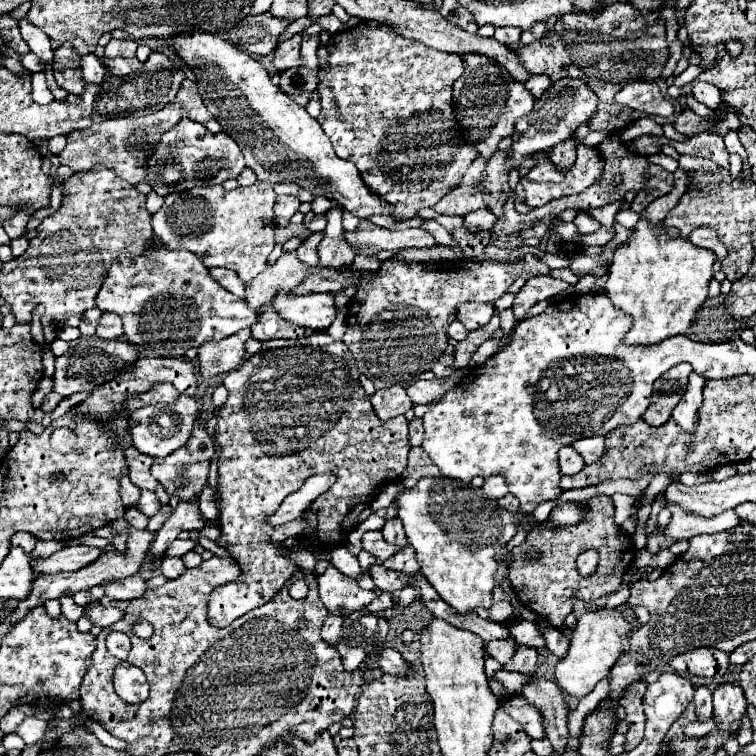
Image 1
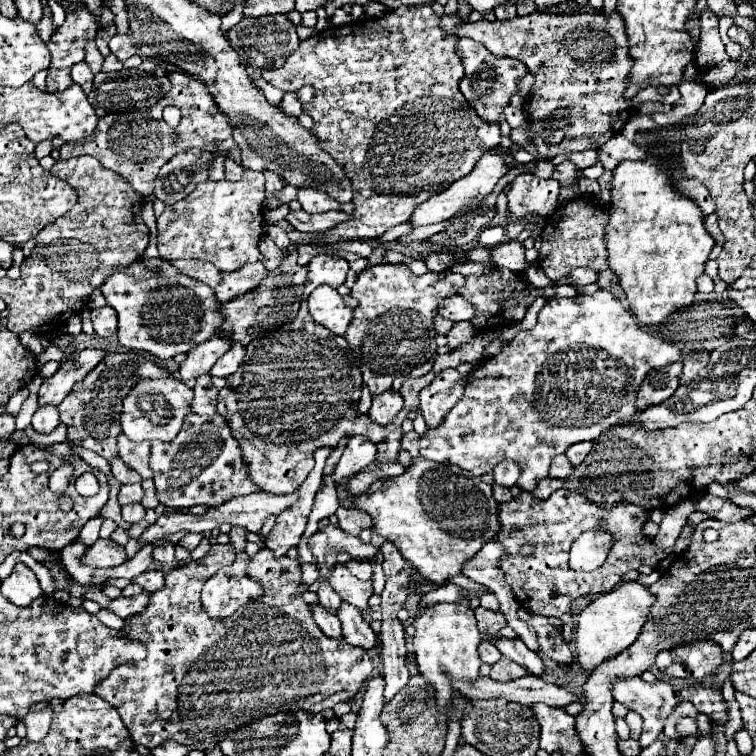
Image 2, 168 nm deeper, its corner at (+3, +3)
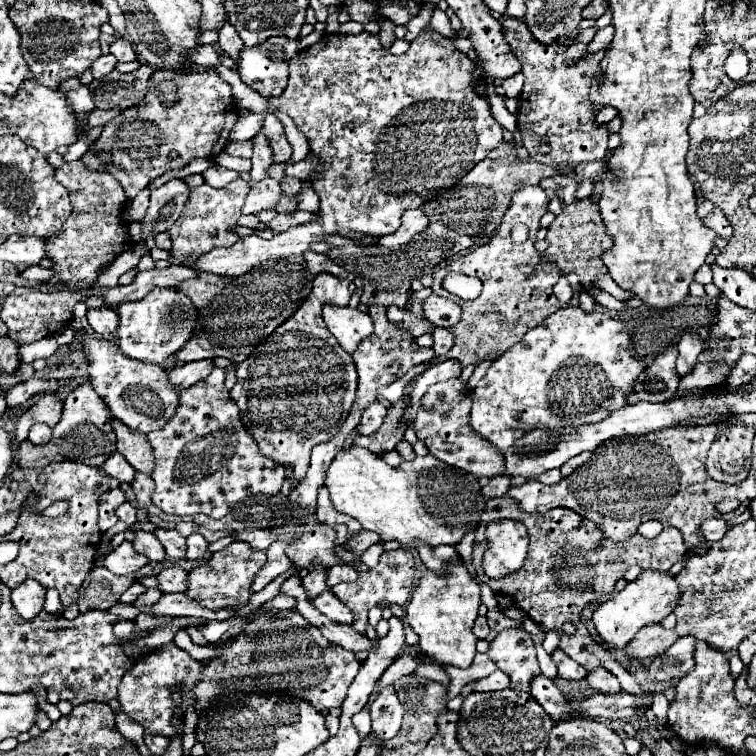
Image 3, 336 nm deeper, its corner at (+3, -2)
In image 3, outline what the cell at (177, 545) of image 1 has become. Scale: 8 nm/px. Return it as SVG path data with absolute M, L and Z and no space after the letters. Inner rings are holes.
M192 533L188 539L188 551L186 551L186 559L190 561L196 561L196 559L202 559L204 553L206 553L206 547L208 547L208 541L200 535L200 533Z

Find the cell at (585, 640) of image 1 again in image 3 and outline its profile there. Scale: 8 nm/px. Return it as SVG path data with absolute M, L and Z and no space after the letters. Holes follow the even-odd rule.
M642 571L642 575L636 581L630 581L622 591L618 591L606 603L598 605L596 611L592 613L592 623L596 627L600 643L606 649L626 647L642 627L660 623L664 617L668 617L672 613L672 609L676 607L678 595L680 595L680 589L678 589L674 577L670 577L668 573Z

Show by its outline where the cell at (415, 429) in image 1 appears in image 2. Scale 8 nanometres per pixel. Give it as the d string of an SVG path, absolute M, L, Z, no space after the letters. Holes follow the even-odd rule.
M412 430L412 432L408 432L408 434L402 436L400 444L402 444L402 448L406 452L410 452L410 456L418 456L418 440L420 440L420 436Z

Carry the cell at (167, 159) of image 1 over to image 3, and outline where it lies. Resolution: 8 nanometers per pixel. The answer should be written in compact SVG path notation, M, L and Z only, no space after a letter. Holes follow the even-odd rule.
M170 179L150 195L150 207L142 219L146 233L168 231L181 215L189 197L189 187L184 179Z

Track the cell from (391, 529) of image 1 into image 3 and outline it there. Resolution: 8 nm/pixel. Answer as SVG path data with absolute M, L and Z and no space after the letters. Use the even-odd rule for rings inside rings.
M392 685L384 687L378 693L374 703L370 705L370 715L372 715L372 733L376 739L388 741L398 733L398 729L402 725L404 709L402 709L396 689Z

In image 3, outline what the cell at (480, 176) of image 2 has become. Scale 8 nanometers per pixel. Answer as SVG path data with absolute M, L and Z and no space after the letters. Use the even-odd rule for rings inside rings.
M422 209L406 211L406 213L402 215L402 225L400 225L400 229L394 231L392 235L384 235L384 237L380 237L380 239L378 239L378 245L388 247L388 249L392 249L392 247L400 247L400 245L408 243L414 235L422 233L428 225L430 225L430 219L428 219L428 215L424 215Z

